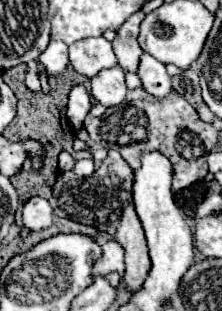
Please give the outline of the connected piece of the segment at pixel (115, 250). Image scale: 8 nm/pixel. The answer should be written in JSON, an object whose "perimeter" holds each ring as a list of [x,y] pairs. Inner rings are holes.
{"perimeter":[[[110,240],[102,246],[102,256],[94,260],[92,276],[106,276],[110,272],[124,272],[124,250],[116,240]]]}

